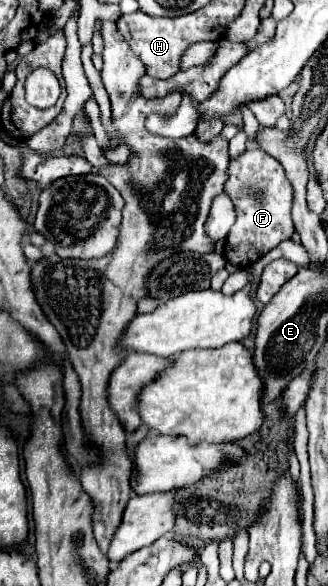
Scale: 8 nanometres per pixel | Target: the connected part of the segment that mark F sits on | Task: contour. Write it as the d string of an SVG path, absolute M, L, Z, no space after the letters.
M246 150L238 158L230 160L224 192L230 196L236 210L236 224L226 236L224 246L224 258L228 264L248 268L250 264L266 256L282 240L288 240L294 234L294 224L290 218L292 186L280 162L268 156L264 150Z

